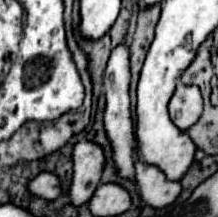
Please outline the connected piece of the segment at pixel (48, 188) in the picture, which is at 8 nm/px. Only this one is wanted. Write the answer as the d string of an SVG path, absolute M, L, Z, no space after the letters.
M39 173L31 183L29 183L29 191L41 199L53 201L61 195L61 183L53 173Z

